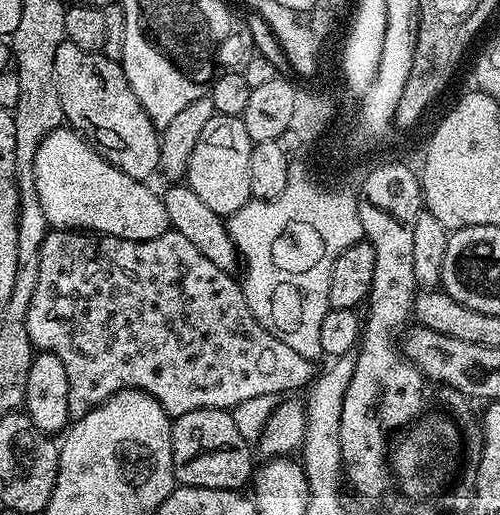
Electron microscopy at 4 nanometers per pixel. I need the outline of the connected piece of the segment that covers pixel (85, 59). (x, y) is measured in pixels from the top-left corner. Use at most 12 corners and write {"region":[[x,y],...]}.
{"region":[[57,45],[64,120],[140,181],[160,132],[122,62]]}

